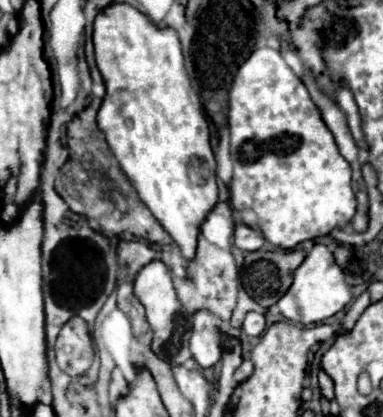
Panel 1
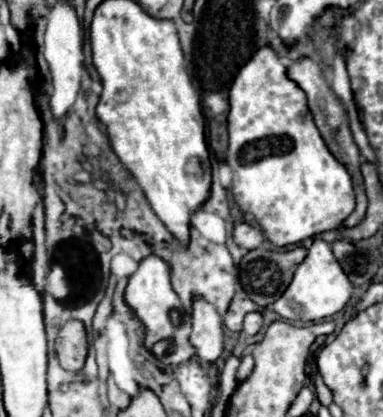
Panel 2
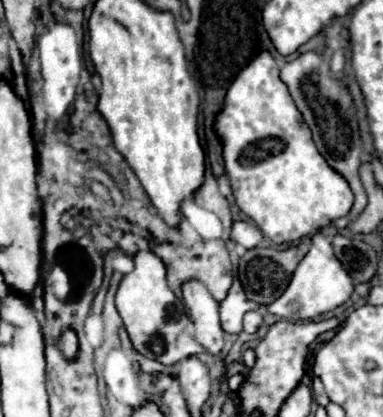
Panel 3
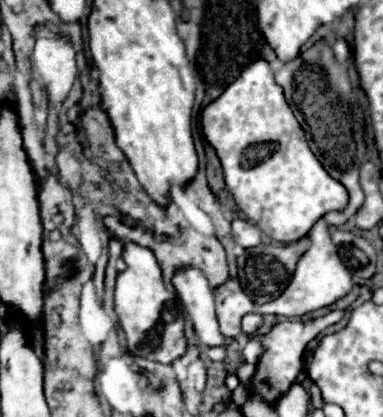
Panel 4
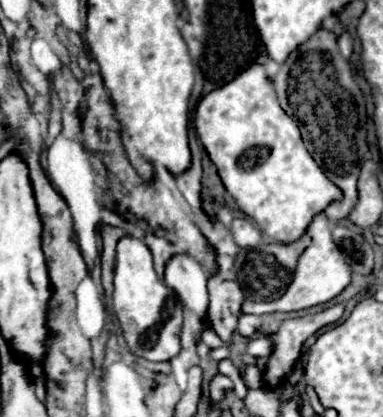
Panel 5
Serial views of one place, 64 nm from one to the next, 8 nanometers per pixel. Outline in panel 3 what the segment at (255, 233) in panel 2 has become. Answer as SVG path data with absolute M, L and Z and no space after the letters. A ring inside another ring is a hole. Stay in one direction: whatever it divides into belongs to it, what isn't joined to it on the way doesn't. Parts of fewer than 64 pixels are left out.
M236 220L232 226L232 240L244 248L256 248L262 242L262 238L262 232L250 222Z

